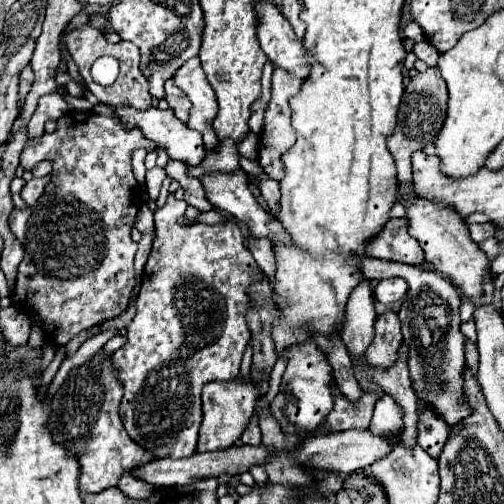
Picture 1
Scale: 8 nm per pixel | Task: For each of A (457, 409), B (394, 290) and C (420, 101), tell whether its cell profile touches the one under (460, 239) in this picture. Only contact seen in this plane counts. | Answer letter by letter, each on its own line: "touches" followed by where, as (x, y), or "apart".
A: touches (448, 278)
B: apart
C: touches (406, 198)

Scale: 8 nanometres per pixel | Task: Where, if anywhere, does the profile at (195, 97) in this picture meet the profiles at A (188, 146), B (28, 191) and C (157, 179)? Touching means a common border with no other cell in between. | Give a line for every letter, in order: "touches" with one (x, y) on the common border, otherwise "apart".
A: touches (201, 135)
B: apart
C: apart

